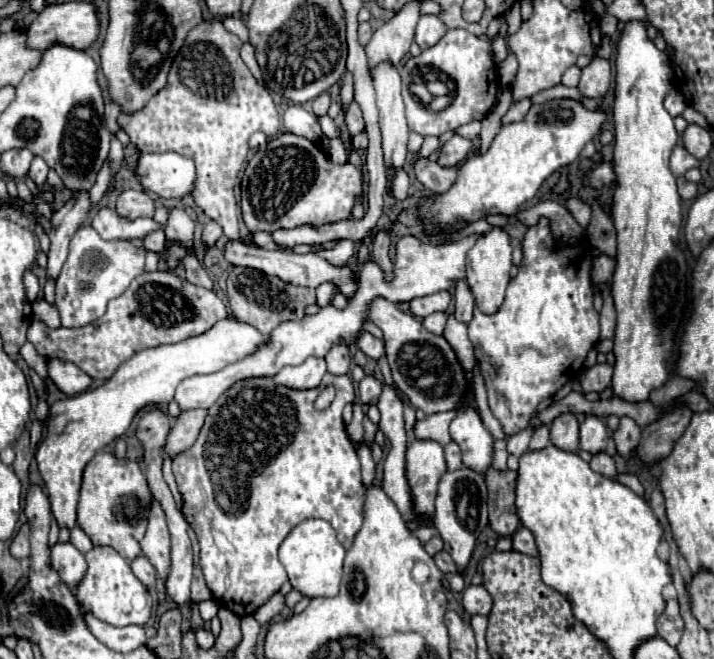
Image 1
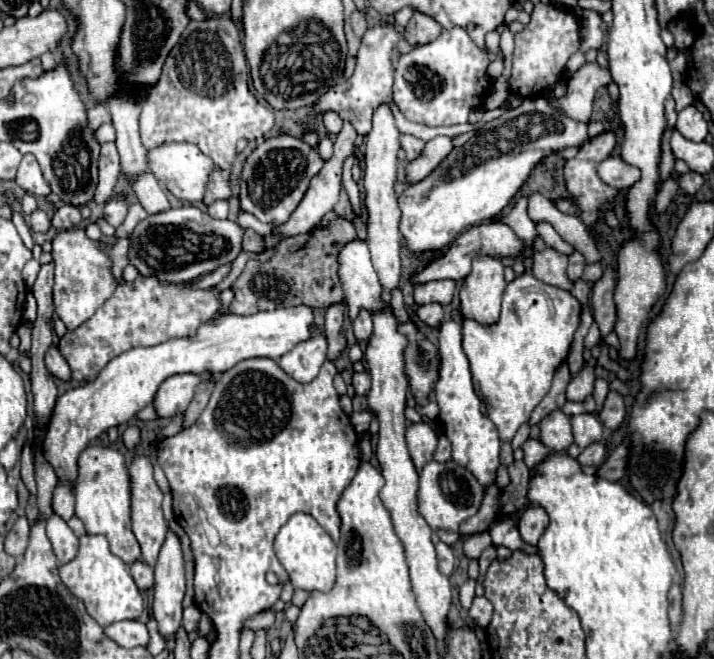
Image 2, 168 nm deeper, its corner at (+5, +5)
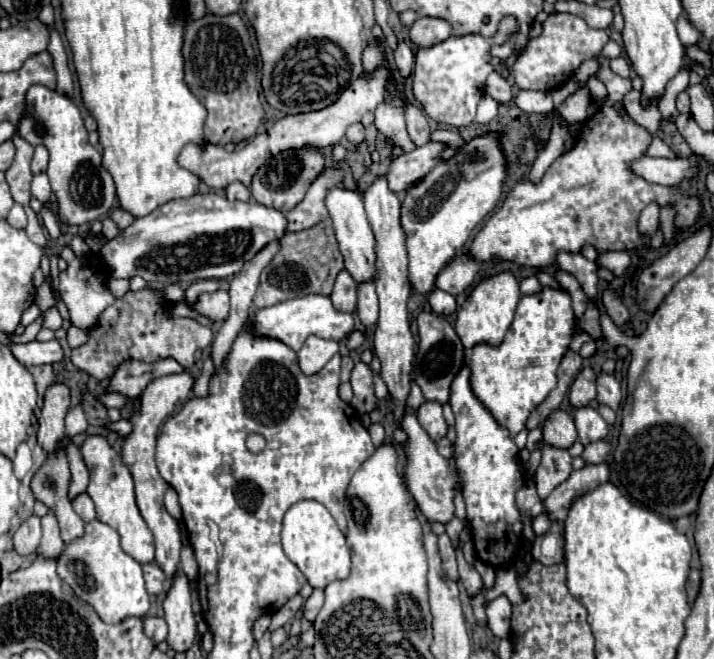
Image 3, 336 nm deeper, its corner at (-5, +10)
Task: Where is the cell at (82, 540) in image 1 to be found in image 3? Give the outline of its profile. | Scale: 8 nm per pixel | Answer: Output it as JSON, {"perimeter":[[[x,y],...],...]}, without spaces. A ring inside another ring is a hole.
{"perimeter":[[[80,493],[80,495],[76,495],[74,499],[72,499],[72,505],[74,505],[74,511],[82,517],[82,521],[92,521],[94,517],[96,517],[96,513],[94,513],[94,503],[92,503],[92,499],[90,499],[90,495],[88,493]]]}

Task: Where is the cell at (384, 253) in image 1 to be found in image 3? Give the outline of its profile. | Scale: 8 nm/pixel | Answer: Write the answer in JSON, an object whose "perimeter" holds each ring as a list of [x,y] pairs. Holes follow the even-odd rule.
{"perimeter":[[[420,313],[416,317],[416,325],[418,325],[418,351],[416,351],[412,375],[428,401],[448,403],[450,383],[464,367],[464,345],[456,335],[454,327],[442,315],[432,317],[432,313]]]}

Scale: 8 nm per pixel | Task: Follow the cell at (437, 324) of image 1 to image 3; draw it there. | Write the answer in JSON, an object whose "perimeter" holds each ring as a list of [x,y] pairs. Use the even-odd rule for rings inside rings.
{"perimeter":[[[434,289],[430,295],[428,295],[428,301],[430,301],[430,307],[434,313],[438,315],[452,315],[456,311],[456,299],[454,295],[442,291],[442,289]]]}

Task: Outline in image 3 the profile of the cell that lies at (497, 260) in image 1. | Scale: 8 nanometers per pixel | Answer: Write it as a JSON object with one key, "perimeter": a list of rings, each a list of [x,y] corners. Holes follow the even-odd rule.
{"perimeter":[[[498,273],[490,279],[484,279],[478,287],[474,287],[474,291],[468,295],[466,303],[460,307],[458,317],[456,317],[456,325],[454,325],[466,351],[470,351],[478,343],[500,345],[506,331],[512,325],[514,311],[516,311],[520,297],[522,297],[522,293],[520,293],[518,281],[514,279],[512,273]]]}

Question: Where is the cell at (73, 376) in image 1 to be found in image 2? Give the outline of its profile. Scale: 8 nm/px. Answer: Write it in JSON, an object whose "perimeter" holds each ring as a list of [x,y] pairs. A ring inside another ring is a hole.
{"perimeter":[[[50,346],[48,352],[46,352],[46,368],[50,370],[52,376],[68,382],[72,376],[70,376],[70,366],[68,362],[64,360],[64,356],[58,352],[56,346]]]}

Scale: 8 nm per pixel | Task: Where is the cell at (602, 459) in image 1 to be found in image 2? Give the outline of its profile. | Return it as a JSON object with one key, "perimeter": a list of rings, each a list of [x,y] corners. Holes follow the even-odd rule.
{"perimeter":[[[590,444],[588,448],[582,450],[582,454],[578,456],[578,462],[582,466],[602,466],[606,460],[606,450],[602,444]]]}

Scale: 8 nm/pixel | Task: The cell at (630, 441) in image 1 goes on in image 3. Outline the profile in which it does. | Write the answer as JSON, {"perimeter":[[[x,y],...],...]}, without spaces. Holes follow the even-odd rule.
{"perimeter":[[[600,373],[596,379],[596,389],[598,389],[598,403],[604,403],[608,407],[612,407],[614,411],[620,407],[622,401],[622,389],[620,383],[614,379],[614,375],[608,373]]]}

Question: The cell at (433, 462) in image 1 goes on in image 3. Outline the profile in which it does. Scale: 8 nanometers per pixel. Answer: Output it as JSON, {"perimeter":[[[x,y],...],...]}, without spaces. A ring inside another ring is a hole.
{"perimeter":[[[426,401],[422,403],[422,407],[418,409],[418,421],[420,425],[424,427],[424,431],[430,435],[432,441],[438,441],[446,435],[446,421],[444,421],[444,415],[442,415],[442,405],[436,403],[436,401]]]}

